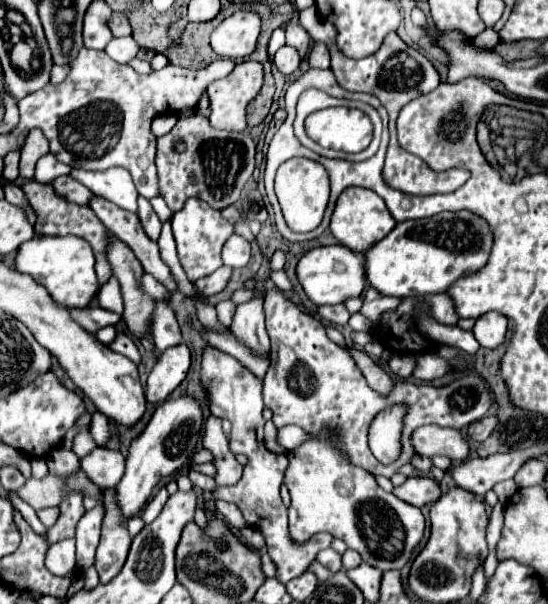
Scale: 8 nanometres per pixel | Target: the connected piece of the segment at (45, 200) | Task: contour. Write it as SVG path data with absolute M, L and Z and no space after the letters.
M26 181L26 183L22 185L22 189L24 189L26 197L30 199L34 211L38 213L38 221L36 221L36 225L34 225L36 233L40 233L40 235L52 235L52 237L56 237L56 235L62 237L62 235L72 233L72 235L76 235L76 237L86 239L86 241L90 243L90 247L92 247L92 251L94 251L94 257L96 257L96 263L98 263L98 265L96 265L98 281L100 281L100 285L106 283L108 277L112 275L112 269L110 269L110 265L108 265L108 261L106 261L106 255L104 255L104 241L106 241L106 233L108 233L108 231L106 231L106 227L102 225L102 221L98 221L98 217L94 215L94 211L92 211L90 207L80 207L80 205L74 205L74 203L68 203L68 201L60 199L60 197L50 189L50 185L42 185L42 183L38 183L38 181Z

